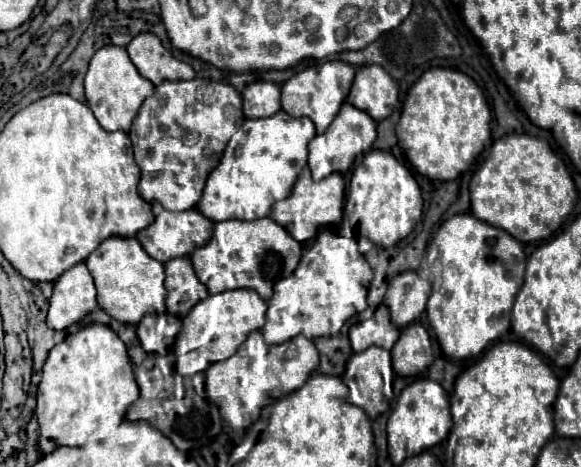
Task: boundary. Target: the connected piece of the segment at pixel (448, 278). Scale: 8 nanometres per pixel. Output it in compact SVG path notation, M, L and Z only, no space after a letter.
M455 214L439 226L427 247L424 265L428 266L429 281L433 286L427 302L427 316L446 357L453 360L475 358L511 328L511 304L515 302L515 294L523 284L525 262L527 258L519 240L501 228L481 222L473 214Z

